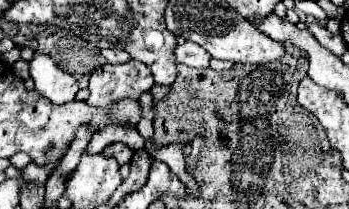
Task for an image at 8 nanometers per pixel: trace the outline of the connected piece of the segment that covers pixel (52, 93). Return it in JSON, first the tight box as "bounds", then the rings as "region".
{"bounds":[29,52,79,104],"region":[[[35,52],[29,60],[29,74],[35,82],[35,90],[49,98],[53,104],[67,104],[75,100],[79,90],[77,80],[63,72],[47,54]]]}

